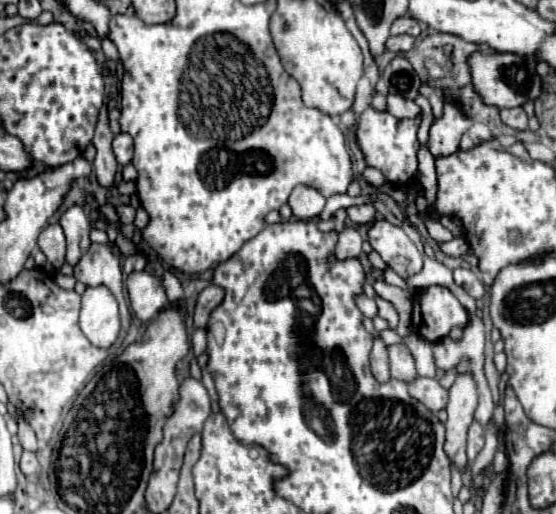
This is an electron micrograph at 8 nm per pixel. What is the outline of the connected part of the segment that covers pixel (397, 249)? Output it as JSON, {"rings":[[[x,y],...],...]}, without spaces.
{"rings":[[[376,219],[368,227],[368,241],[372,249],[380,253],[384,263],[402,279],[408,279],[422,269],[422,253],[400,225]]]}

